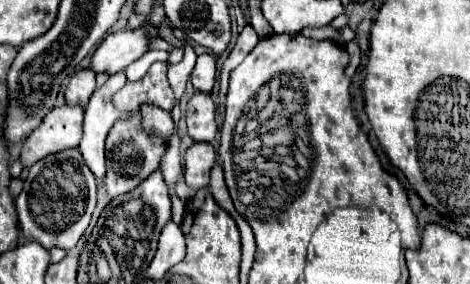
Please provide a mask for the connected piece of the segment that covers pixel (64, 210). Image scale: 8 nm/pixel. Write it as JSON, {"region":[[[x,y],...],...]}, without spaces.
{"region":[[[78,149],[48,155],[32,165],[24,181],[24,189],[16,197],[16,213],[22,233],[46,249],[74,249],[90,223],[94,207],[96,177],[92,177],[92,171],[84,165]]]}

